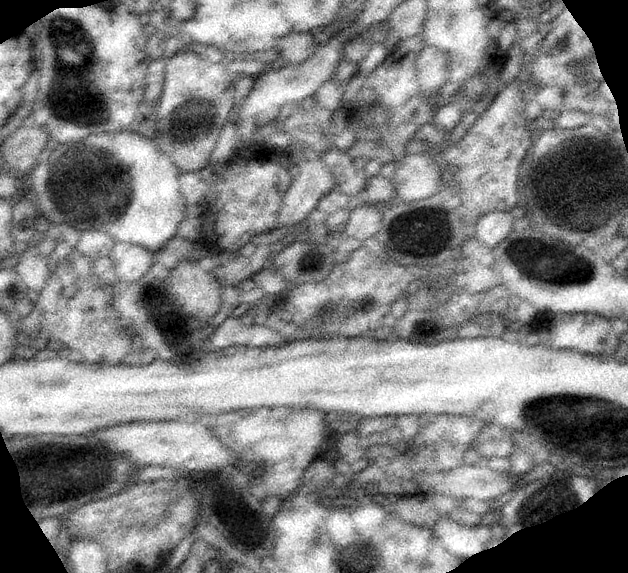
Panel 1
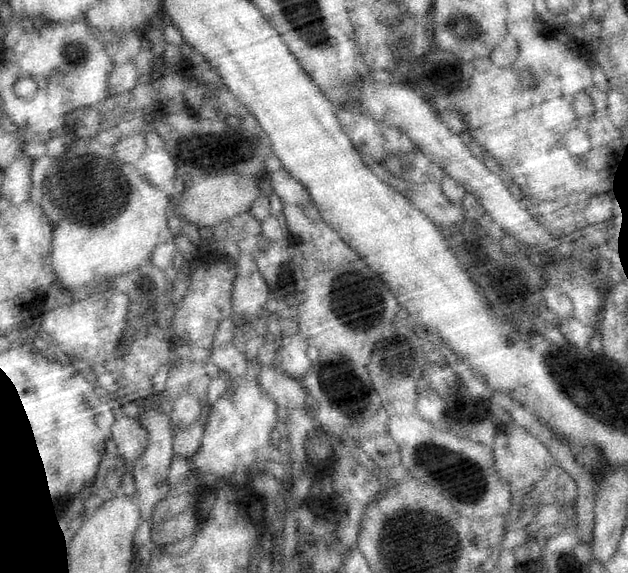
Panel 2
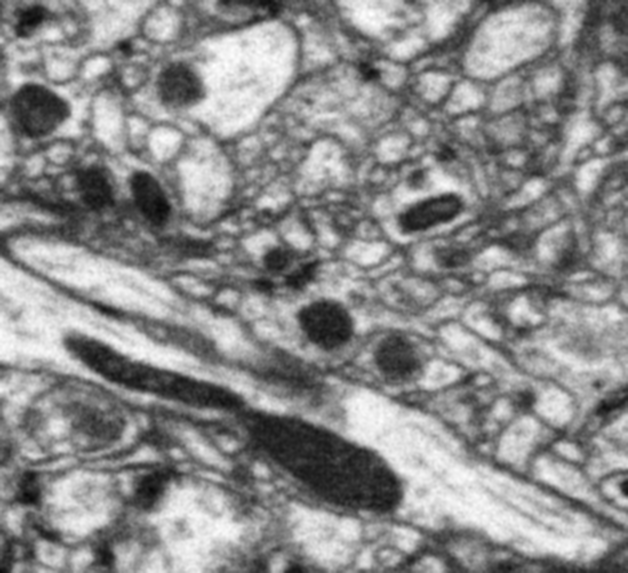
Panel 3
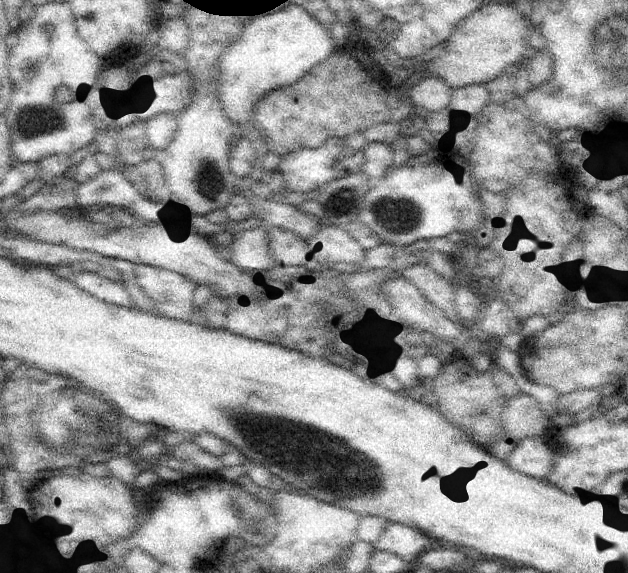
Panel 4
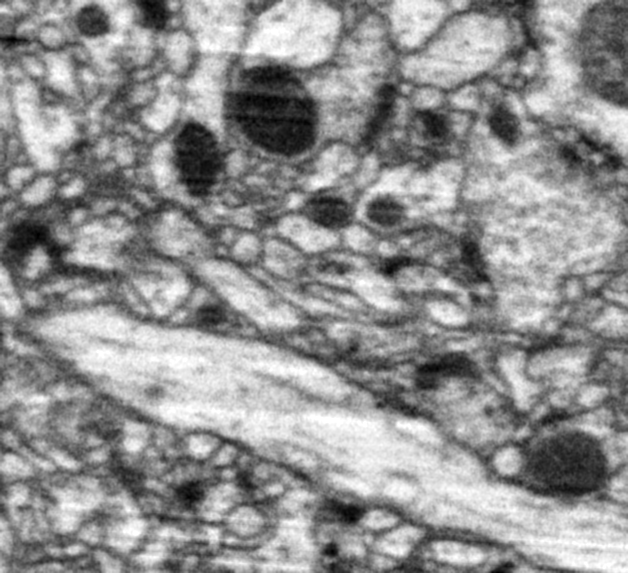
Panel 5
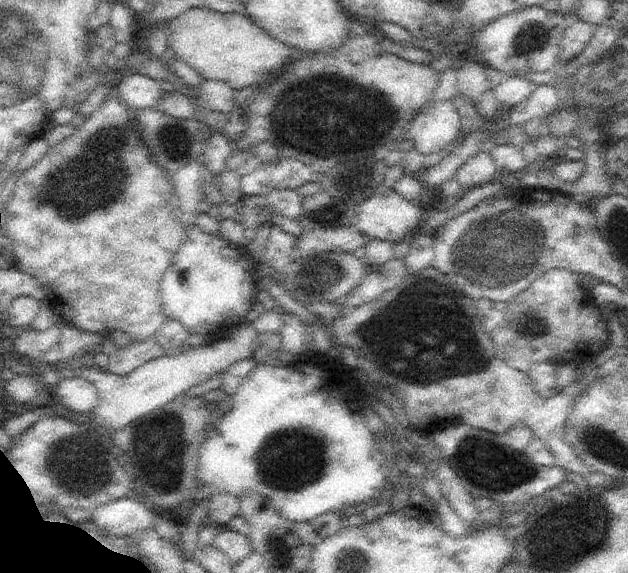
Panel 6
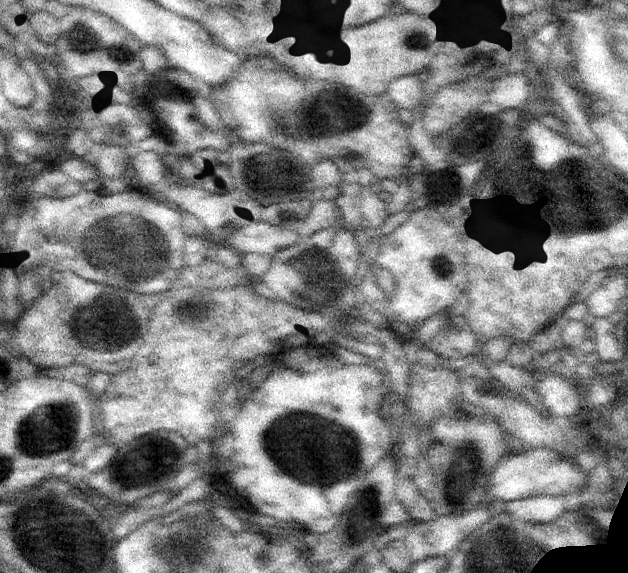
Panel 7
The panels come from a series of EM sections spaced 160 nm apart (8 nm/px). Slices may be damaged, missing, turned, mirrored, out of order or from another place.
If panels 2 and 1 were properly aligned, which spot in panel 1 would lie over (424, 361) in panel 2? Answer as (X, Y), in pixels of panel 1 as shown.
(444, 317)

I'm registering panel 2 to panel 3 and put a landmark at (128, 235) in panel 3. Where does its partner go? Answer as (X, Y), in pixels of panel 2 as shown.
(228, 113)

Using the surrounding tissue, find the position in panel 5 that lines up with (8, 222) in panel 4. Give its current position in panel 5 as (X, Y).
(8, 222)

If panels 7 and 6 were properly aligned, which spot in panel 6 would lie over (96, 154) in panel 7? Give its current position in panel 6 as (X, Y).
(531, 154)

